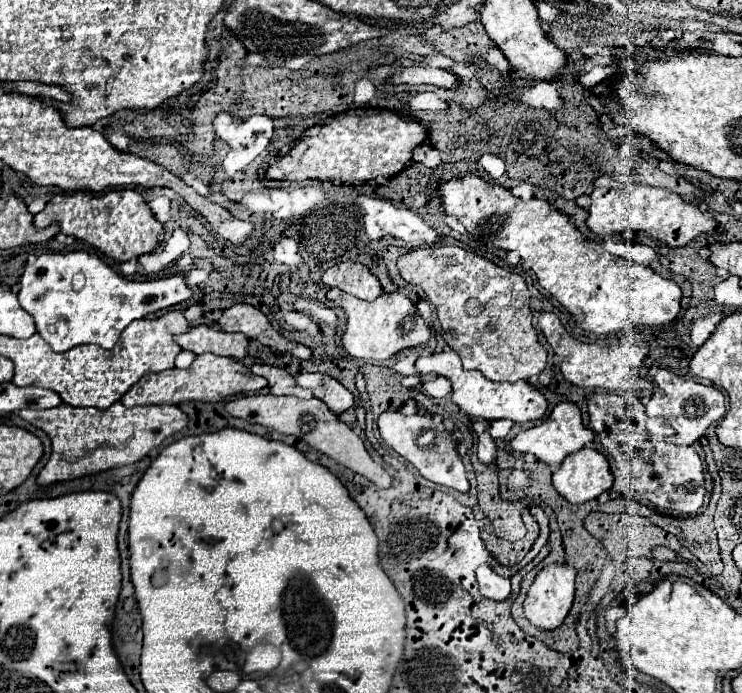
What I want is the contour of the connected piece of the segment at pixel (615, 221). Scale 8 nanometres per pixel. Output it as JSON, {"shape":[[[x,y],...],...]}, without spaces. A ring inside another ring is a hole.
{"shape":[[[600,175],[594,181],[594,191],[590,199],[592,205],[588,209],[586,225],[598,235],[624,233],[625,239],[625,231],[631,231],[631,234],[643,231],[670,247],[684,247],[698,235],[712,233],[718,227],[714,219],[708,219],[696,205],[686,203],[678,193],[652,185],[626,185],[610,179],[610,175]]]}

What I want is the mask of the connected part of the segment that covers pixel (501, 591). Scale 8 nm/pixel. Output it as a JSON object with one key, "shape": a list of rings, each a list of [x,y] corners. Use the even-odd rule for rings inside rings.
{"shape":[[[480,567],[476,571],[476,579],[478,579],[478,587],[480,593],[486,599],[494,599],[494,601],[506,601],[510,597],[510,579],[500,577],[498,573],[494,573],[490,567]]]}

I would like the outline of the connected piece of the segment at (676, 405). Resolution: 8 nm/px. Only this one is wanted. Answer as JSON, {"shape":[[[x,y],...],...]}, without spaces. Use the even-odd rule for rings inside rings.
{"shape":[[[650,367],[648,371],[650,379],[658,385],[656,393],[652,395],[652,399],[646,405],[646,413],[648,417],[662,417],[666,419],[666,425],[674,429],[672,435],[672,443],[676,445],[692,445],[698,439],[702,439],[706,435],[706,429],[714,423],[718,423],[724,413],[726,413],[726,401],[724,401],[724,393],[712,385],[702,385],[696,381],[688,381],[682,379],[674,373],[670,373],[668,369],[660,369],[660,367]]]}

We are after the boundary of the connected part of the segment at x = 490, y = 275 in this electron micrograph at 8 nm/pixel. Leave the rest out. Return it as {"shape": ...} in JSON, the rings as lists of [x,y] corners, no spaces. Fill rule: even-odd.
{"shape":[[[456,245],[410,249],[400,255],[398,269],[406,283],[422,289],[430,303],[436,305],[442,337],[460,355],[466,369],[476,369],[490,381],[526,381],[544,369],[548,353],[540,345],[532,327],[530,293],[526,281],[520,275],[510,273],[508,269],[498,267],[492,261]]]}

